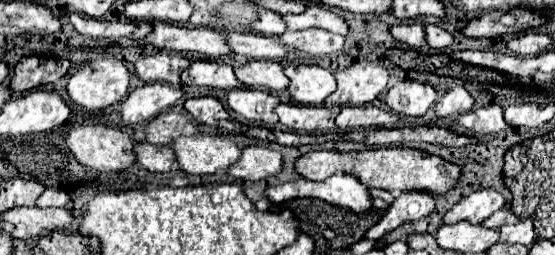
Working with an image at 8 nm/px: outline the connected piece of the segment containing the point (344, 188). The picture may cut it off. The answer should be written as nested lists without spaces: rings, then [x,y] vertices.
[[[333,174],[323,182],[297,178],[293,182],[269,188],[267,196],[273,204],[283,204],[293,198],[319,198],[327,204],[347,208],[355,214],[367,214],[369,210],[373,210],[371,192],[351,174]]]

